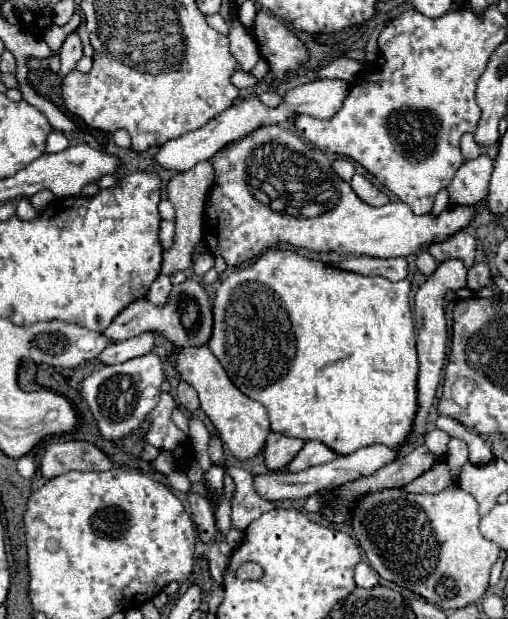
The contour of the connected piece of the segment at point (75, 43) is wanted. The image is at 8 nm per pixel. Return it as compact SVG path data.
M72 32L72 34L66 36L66 40L64 40L64 44L62 44L62 48L60 48L58 54L62 58L60 74L66 76L66 74L70 74L74 70L76 62L82 58L82 42L80 42L80 38L78 38L76 32Z

